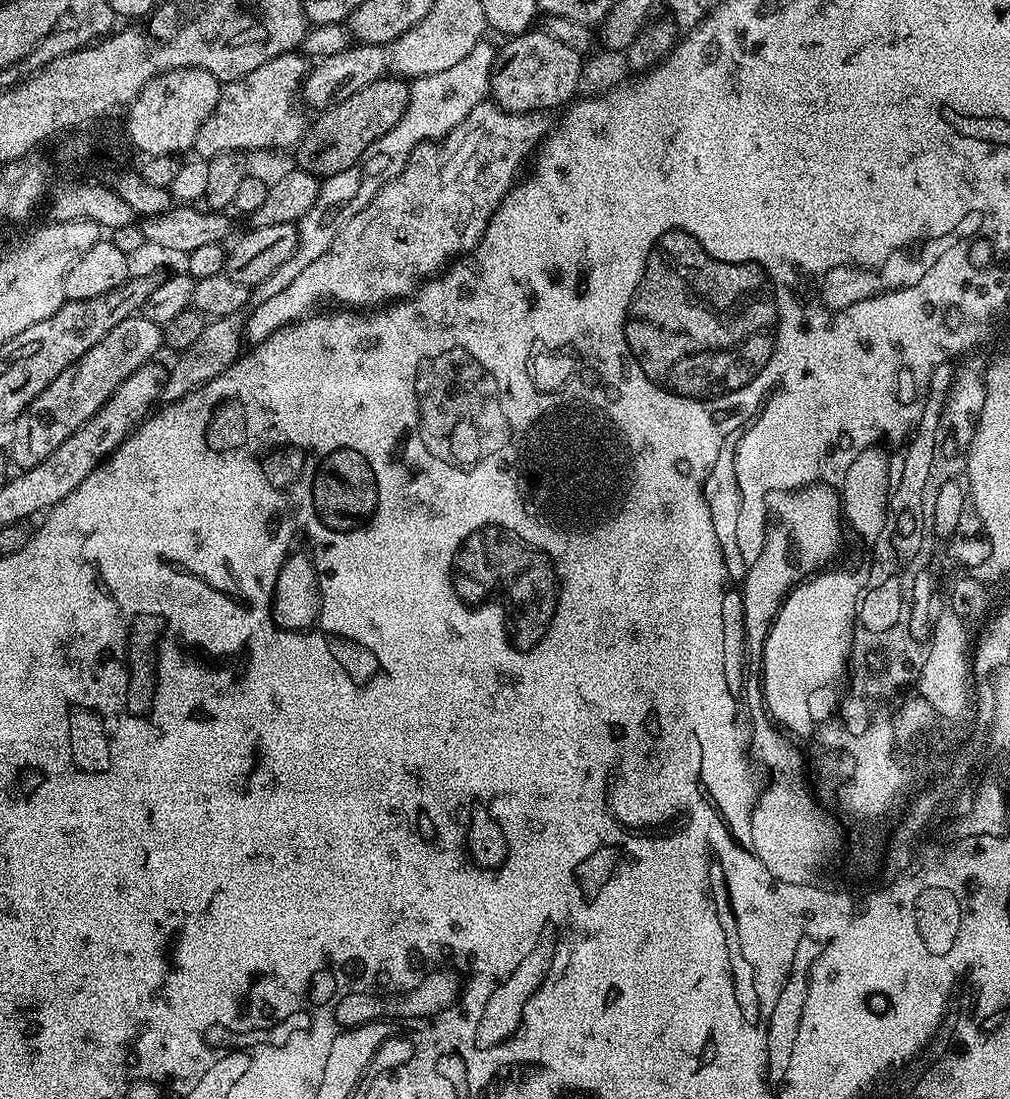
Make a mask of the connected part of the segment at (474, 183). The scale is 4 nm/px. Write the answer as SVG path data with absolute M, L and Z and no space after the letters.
M485 102L474 106L474 110L470 110L470 114L466 114L466 118L462 123L454 130L450 130L450 134L445 136L443 140L419 144L410 154L402 174L398 174L398 178L386 182L386 186L382 186L382 190L378 190L378 194L374 194L374 198L365 208L358 210L358 214L354 214L354 218L350 218L350 222L346 222L340 227L334 242L330 242L330 246L326 250L326 254L322 254L322 258L310 262L310 266L306 266L306 270L302 270L302 274L298 274L298 278L294 278L294 282L290 282L290 286L286 286L286 290L274 294L274 298L266 298L266 302L256 304L251 309L252 314L249 313L244 321L243 339L252 346L263 344L266 338L270 338L270 334L282 330L287 324L297 324L304 317L313 315L317 311L316 304L322 303L323 300L333 300L336 303L333 305L343 306L348 310L379 309L381 306L387 306L397 300L403 300L411 296L425 278L431 278L445 271L446 265L453 258L468 255L472 249L478 247L481 238L484 236L486 226L492 221L492 215L498 210L498 206L502 201L507 198L509 190L517 183L518 177L521 175L521 173L519 174L520 163L528 155L529 159L544 143L544 137L549 135L550 124L548 126L546 117L547 115L544 112L508 112L504 108L498 107L495 102Z

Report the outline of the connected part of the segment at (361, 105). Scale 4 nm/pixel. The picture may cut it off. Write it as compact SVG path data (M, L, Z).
M381 78L368 86L350 94L342 102L325 108L319 113L316 121L311 121L302 143L295 149L295 163L304 172L321 178L334 174L342 174L342 170L350 170L362 154L366 154L366 146L370 146L386 130L394 130L402 118L408 105L409 81L404 78Z

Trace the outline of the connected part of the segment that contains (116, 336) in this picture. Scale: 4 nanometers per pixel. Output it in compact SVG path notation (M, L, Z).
M143 314L118 322L102 342L90 346L82 358L66 366L66 370L62 370L62 374L58 374L58 378L54 378L54 382L50 382L50 386L46 386L46 390L42 390L42 394L38 394L38 398L34 398L34 402L30 402L30 406L26 406L26 410L12 421L12 437L8 440L11 463L23 470L50 458L50 454L54 454L54 450L74 434L74 430L81 428L108 401L110 394L114 394L114 390L134 374L134 370L149 363L155 357L152 355L161 351L163 343L161 325L150 322Z

